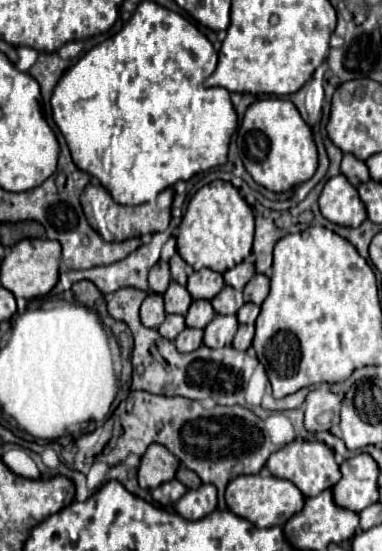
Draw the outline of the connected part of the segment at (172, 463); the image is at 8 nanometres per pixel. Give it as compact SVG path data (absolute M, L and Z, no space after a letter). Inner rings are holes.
M150 445L140 459L138 467L138 481L142 489L156 489L158 485L172 481L176 475L180 461L164 447L164 445Z

